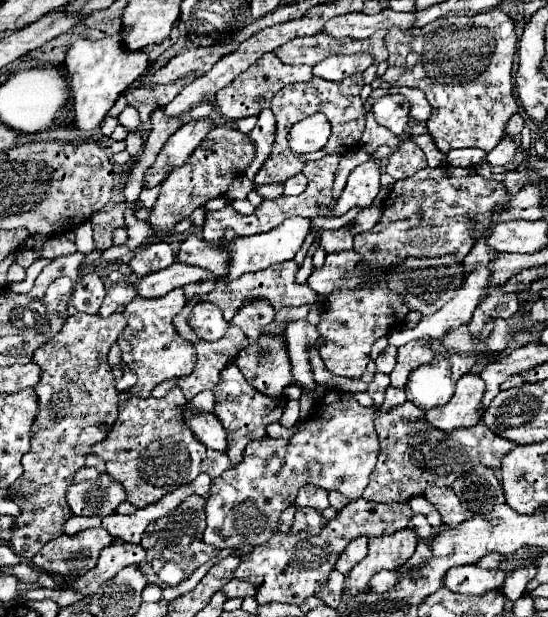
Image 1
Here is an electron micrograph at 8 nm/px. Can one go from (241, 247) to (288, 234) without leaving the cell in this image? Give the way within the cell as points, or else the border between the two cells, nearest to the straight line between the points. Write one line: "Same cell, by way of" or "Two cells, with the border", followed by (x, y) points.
Same cell, by way of (283, 244)

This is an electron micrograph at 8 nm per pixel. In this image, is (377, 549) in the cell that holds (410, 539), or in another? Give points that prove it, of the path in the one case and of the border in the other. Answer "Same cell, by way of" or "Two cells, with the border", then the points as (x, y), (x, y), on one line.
Same cell, by way of (397, 539)

